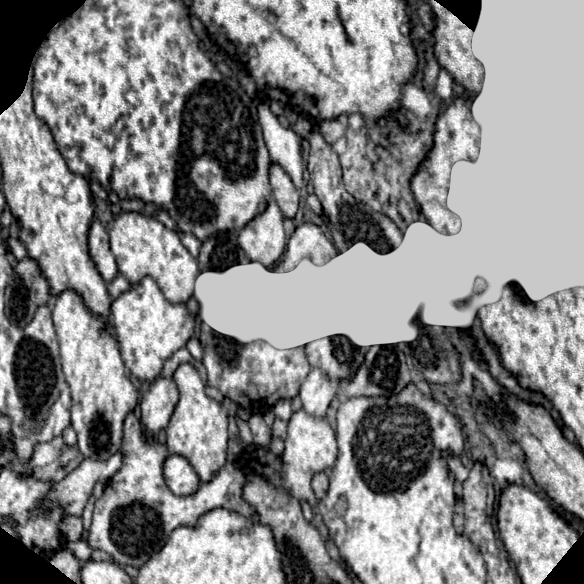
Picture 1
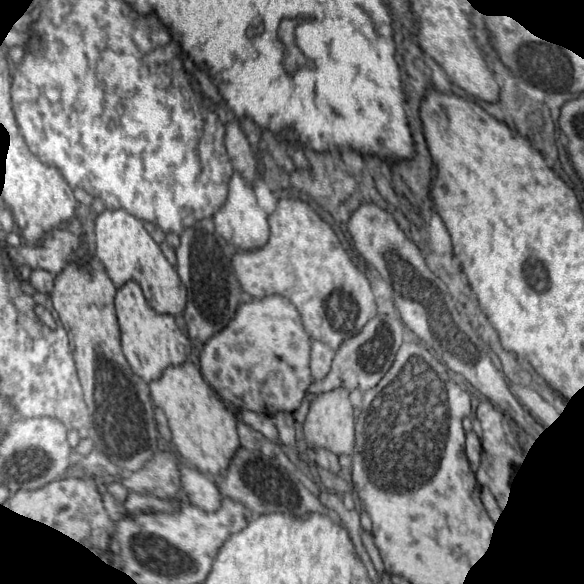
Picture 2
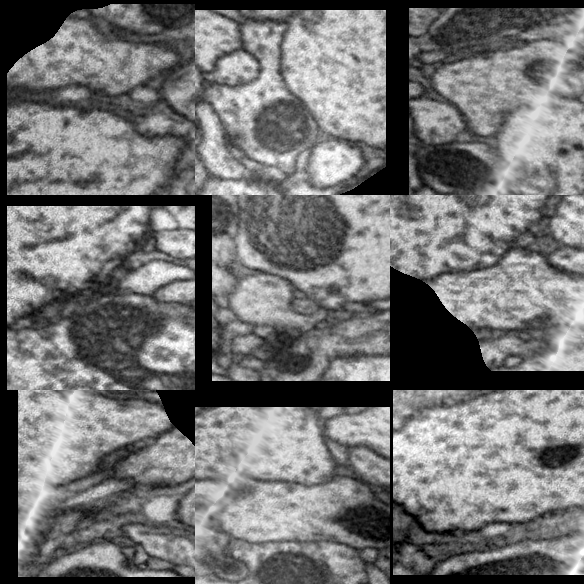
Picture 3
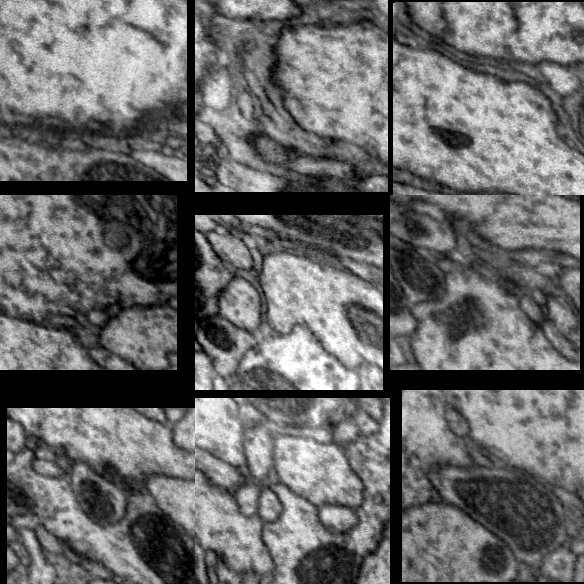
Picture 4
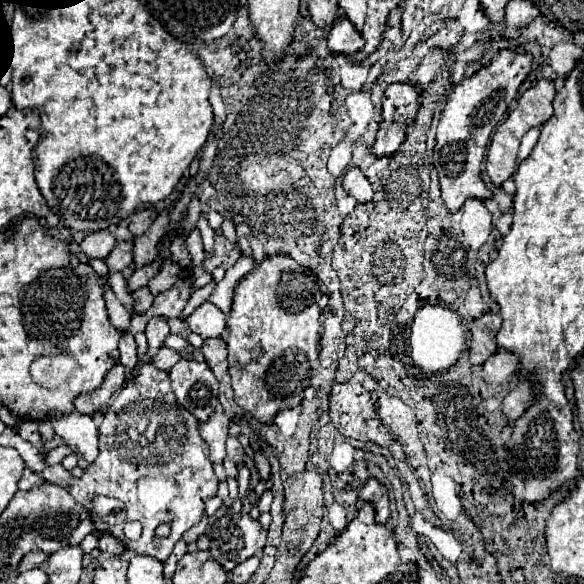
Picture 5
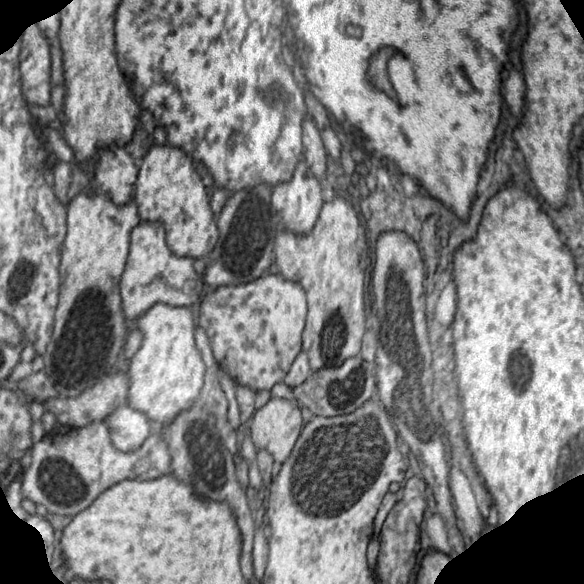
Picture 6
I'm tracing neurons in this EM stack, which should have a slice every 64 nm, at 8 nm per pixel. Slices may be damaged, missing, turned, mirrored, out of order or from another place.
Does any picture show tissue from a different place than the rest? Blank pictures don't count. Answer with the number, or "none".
5

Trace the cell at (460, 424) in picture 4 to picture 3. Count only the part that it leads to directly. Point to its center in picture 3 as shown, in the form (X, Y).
(307, 306)

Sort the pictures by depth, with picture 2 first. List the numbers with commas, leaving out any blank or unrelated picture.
2, 6, 3, 1, 4

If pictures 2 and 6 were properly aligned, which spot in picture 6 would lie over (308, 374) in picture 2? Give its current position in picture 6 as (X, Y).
(286, 369)

